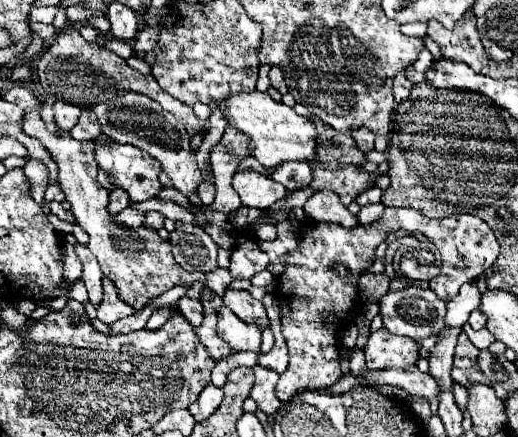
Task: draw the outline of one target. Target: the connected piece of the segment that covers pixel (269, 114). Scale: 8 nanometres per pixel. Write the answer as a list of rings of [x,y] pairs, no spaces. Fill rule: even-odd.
[[[250,92],[250,94],[230,94],[222,102],[210,102],[210,110],[222,108],[226,110],[226,120],[242,134],[250,138],[248,152],[254,156],[264,168],[274,168],[280,162],[288,160],[306,160],[314,158],[316,150],[316,126],[310,118],[298,116],[294,108],[274,102],[266,92]]]

